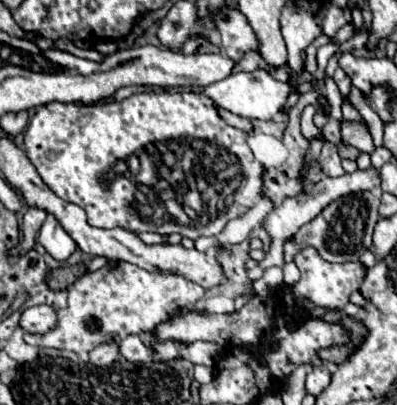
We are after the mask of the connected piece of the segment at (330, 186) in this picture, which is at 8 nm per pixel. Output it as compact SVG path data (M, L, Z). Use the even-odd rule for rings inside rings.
M371 167L371 169L367 169L367 171L355 171L355 173L351 173L351 175L345 173L345 175L335 177L335 179L323 177L319 183L311 185L307 191L303 191L303 193L299 193L299 195L295 195L295 197L283 199L283 203L277 205L277 207L265 217L265 221L263 221L263 225L261 225L261 227L269 233L269 237L271 237L271 249L267 251L267 257L259 263L259 267L261 267L261 269L267 269L267 267L271 267L271 265L279 265L279 267L283 267L283 271L285 271L285 285L287 285L287 287L295 285L295 283L299 281L301 273L299 273L299 267L297 267L295 263L289 263L289 265L283 263L283 243L285 243L291 235L295 235L303 225L307 225L307 221L311 221L311 217L317 217L331 201L335 201L335 199L339 199L339 197L343 197L343 195L347 195L347 193L353 193L353 191L361 191L361 189L373 191L373 189L377 189L377 187L379 187L379 171Z

